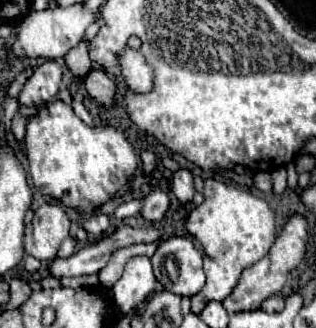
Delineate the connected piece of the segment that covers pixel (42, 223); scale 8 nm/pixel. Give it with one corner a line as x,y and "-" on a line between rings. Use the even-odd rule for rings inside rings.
53,202
41,204
31,224
25,228
25,250
41,262
53,260
65,236
69,236
69,218
65,210

